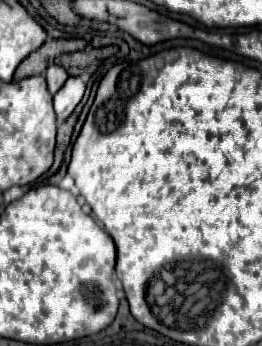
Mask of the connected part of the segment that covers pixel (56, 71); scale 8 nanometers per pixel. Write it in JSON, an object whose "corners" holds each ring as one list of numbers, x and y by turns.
{"corners":[[50,65,46,71,46,83,48,83,48,91,50,95,56,95,56,91,66,83,68,75,60,65]]}

